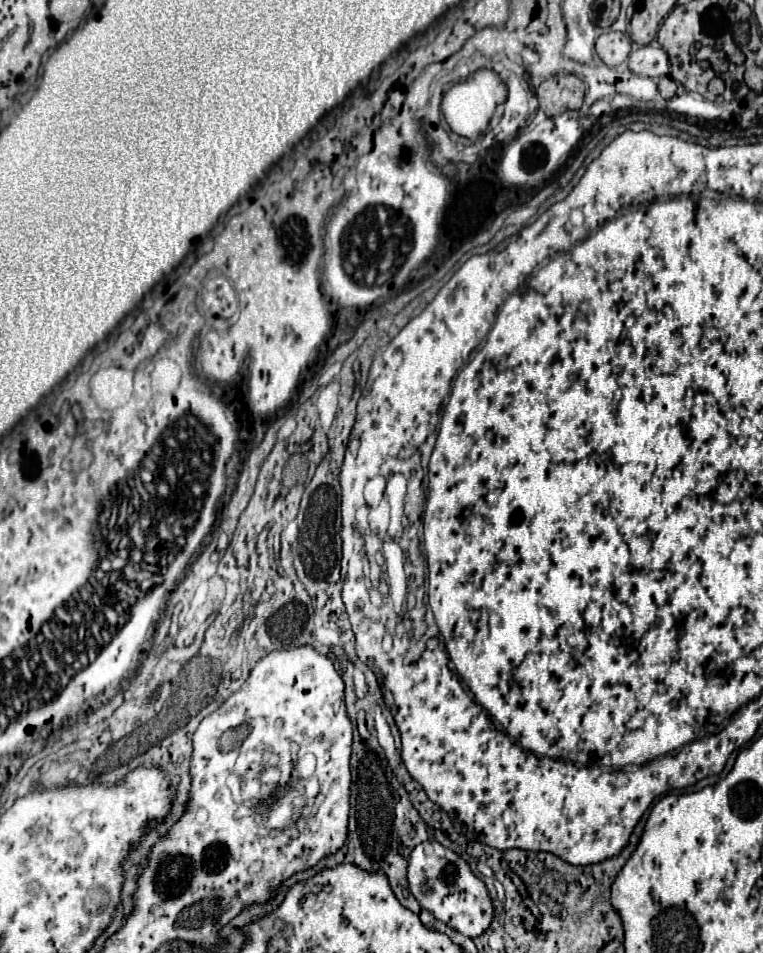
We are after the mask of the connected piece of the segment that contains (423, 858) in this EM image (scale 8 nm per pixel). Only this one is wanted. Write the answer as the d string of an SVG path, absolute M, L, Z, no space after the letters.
M426 840L418 844L408 862L408 884L418 904L430 910L438 920L464 936L480 936L492 922L492 900L484 882L472 874L466 860L438 842Z

